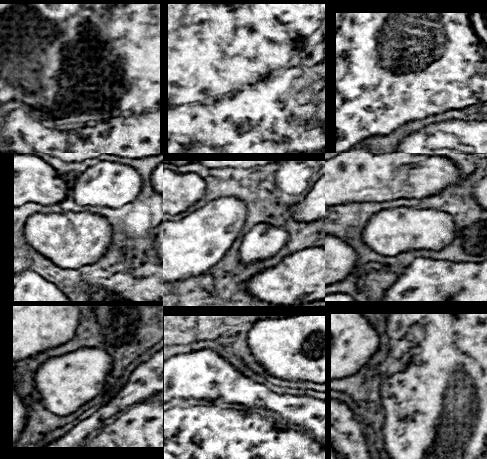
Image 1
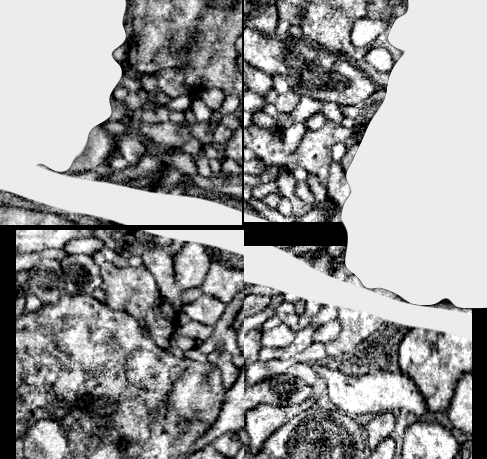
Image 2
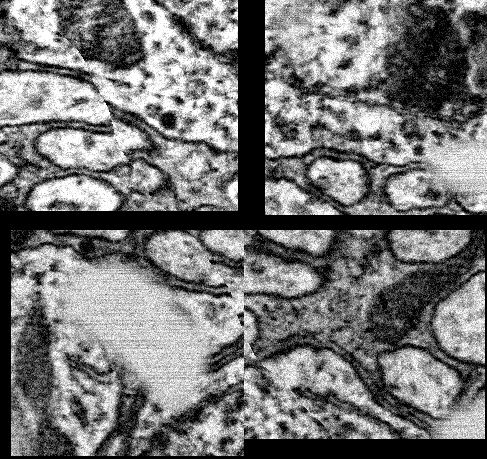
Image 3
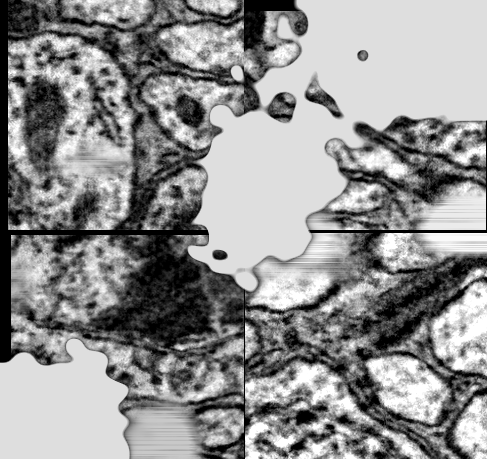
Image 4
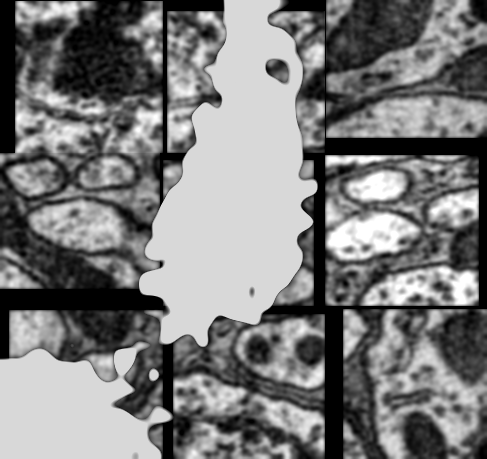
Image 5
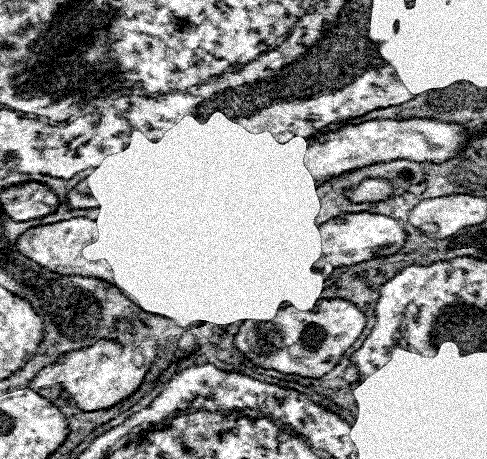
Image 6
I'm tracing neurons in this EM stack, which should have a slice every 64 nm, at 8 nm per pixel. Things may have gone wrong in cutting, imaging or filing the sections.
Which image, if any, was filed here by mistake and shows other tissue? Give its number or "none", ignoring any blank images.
2

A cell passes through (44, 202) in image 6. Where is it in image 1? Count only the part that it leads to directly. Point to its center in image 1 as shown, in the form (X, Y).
(20, 179)

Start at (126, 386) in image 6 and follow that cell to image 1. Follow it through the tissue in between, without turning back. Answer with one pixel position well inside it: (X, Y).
(68, 382)

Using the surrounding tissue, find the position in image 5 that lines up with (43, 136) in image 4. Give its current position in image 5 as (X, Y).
(469, 369)

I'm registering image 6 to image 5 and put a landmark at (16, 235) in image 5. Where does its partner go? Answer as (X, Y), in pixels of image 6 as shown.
(2, 258)

